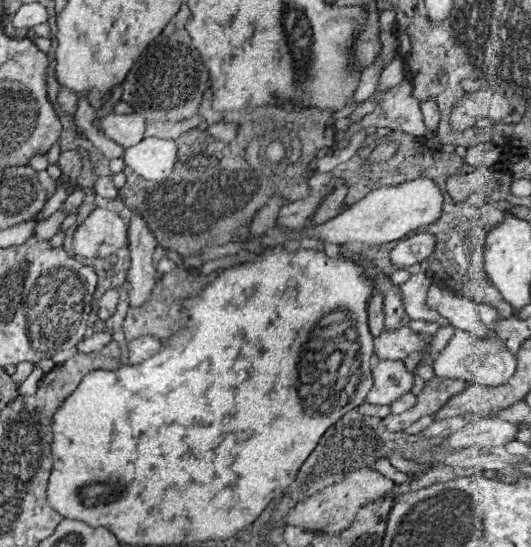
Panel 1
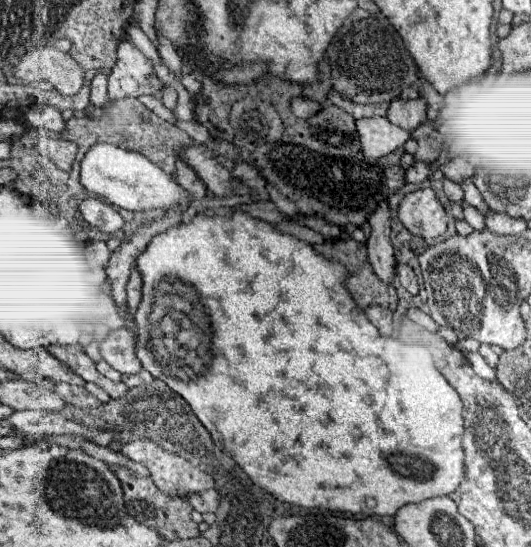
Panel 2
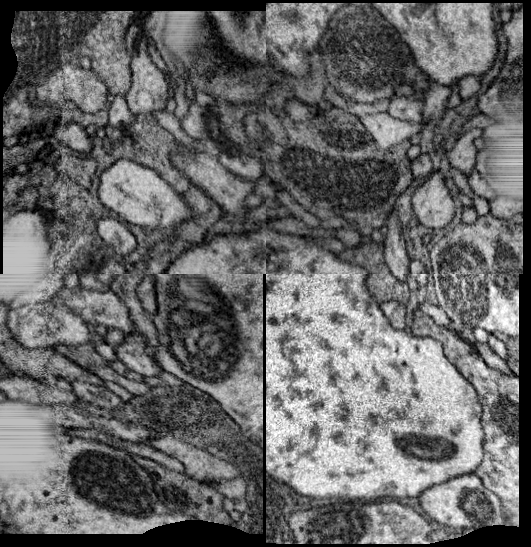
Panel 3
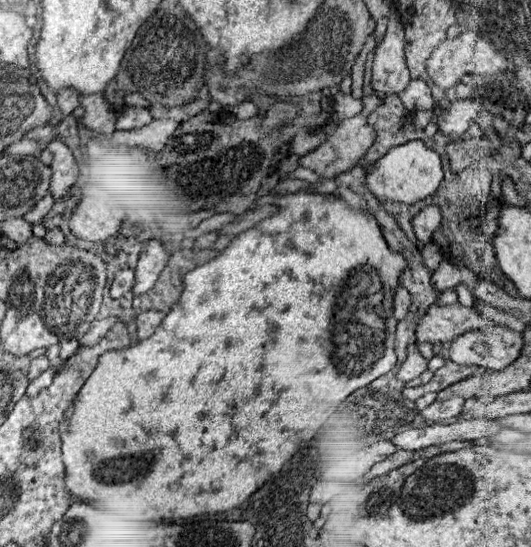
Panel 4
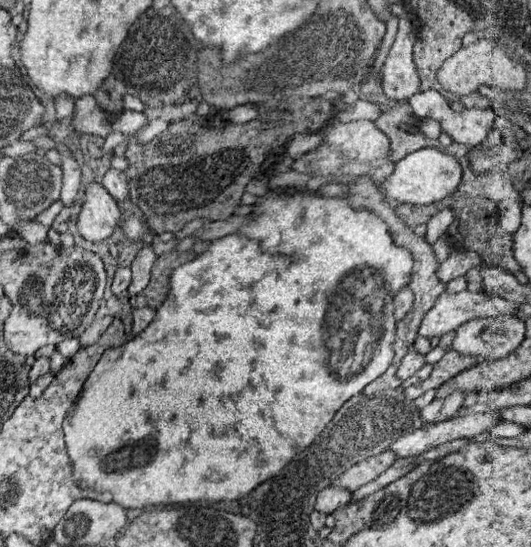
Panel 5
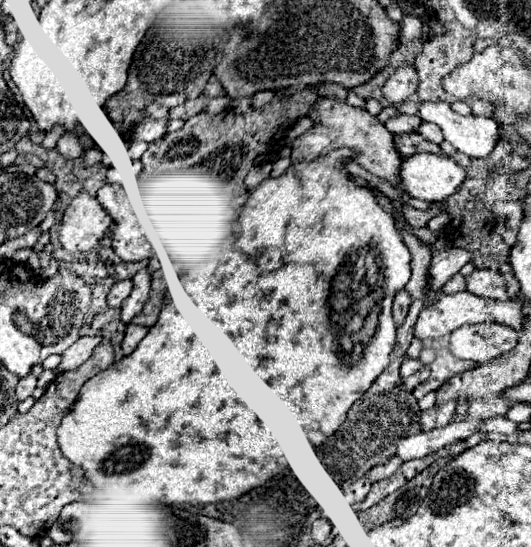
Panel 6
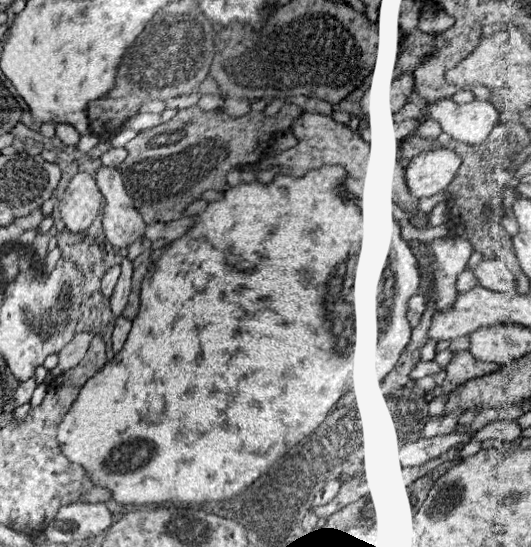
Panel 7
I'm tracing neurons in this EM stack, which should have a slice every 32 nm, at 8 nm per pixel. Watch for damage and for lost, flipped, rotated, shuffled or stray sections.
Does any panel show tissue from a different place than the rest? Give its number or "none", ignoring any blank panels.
none

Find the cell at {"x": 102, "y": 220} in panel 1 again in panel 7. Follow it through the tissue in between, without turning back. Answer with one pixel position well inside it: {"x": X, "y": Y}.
{"x": 81, "y": 205}

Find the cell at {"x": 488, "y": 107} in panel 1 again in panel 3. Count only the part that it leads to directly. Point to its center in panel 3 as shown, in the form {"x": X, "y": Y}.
{"x": 87, "y": 91}

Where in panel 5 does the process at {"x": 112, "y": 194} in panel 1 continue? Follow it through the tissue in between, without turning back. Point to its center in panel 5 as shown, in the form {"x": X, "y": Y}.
{"x": 116, "y": 183}

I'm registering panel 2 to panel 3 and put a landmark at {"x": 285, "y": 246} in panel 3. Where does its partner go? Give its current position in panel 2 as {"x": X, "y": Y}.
{"x": 266, "y": 233}

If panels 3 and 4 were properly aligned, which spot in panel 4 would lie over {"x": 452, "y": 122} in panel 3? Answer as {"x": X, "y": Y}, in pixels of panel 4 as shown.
{"x": 80, "y": 131}

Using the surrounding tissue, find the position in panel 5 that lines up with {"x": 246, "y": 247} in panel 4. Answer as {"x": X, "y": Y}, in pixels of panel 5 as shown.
{"x": 230, "y": 249}

